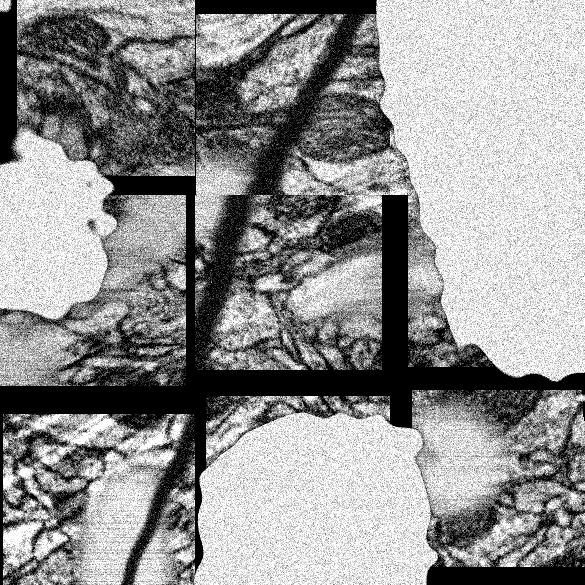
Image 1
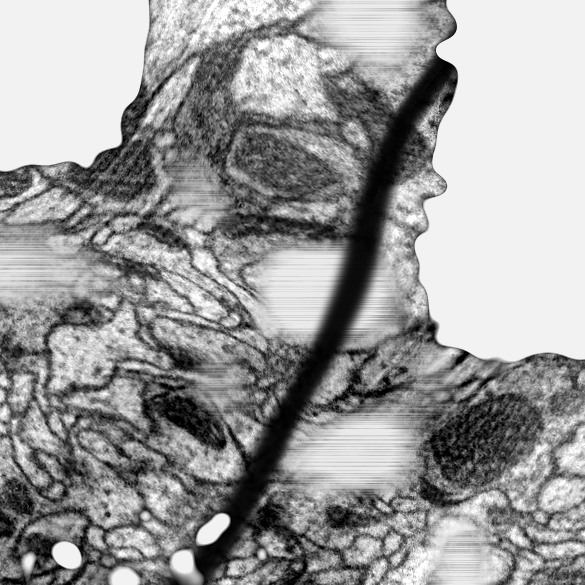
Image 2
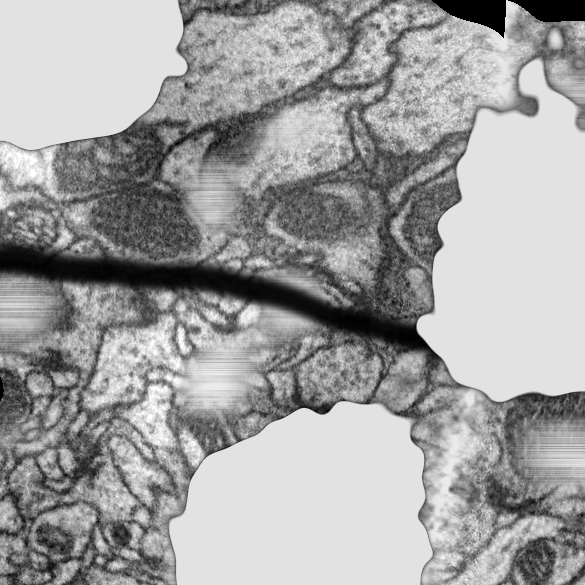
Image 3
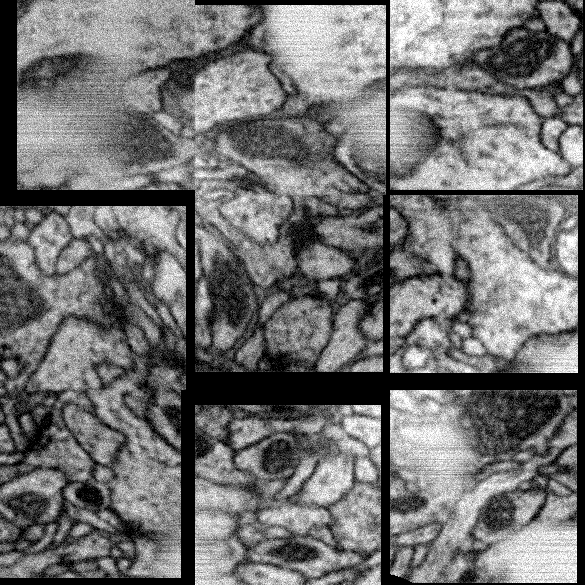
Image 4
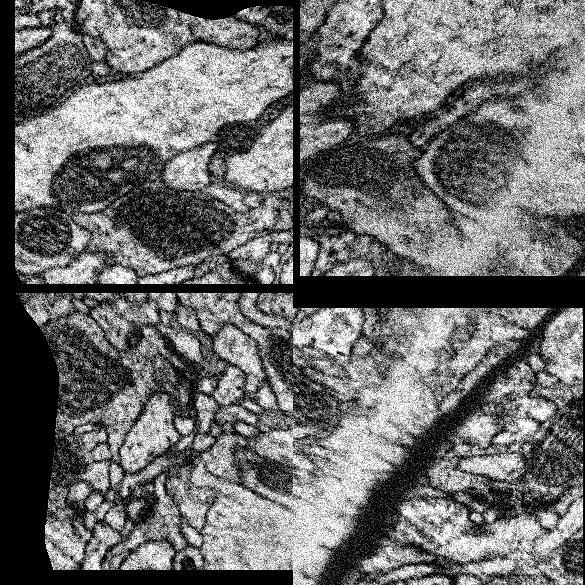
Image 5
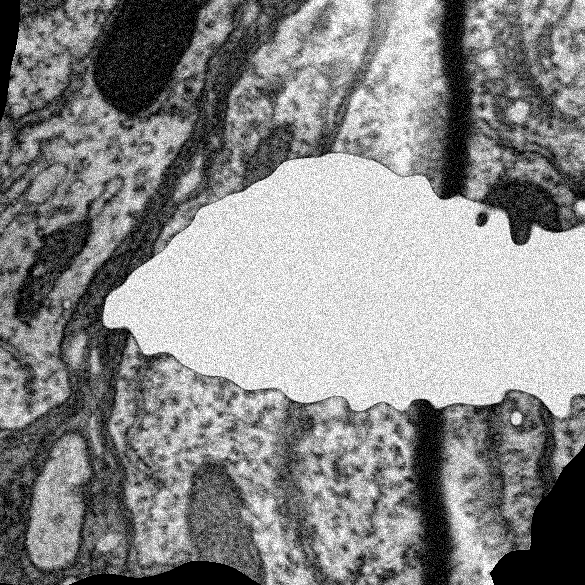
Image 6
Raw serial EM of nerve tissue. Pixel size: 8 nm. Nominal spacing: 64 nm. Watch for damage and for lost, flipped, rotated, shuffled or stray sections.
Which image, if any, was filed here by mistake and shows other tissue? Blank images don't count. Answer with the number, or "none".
6

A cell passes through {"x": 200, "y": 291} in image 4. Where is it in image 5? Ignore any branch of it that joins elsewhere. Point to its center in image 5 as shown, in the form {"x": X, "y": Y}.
{"x": 266, "y": 399}

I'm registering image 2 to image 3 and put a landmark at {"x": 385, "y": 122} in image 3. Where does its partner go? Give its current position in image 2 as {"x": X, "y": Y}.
{"x": 358, "y": 96}

